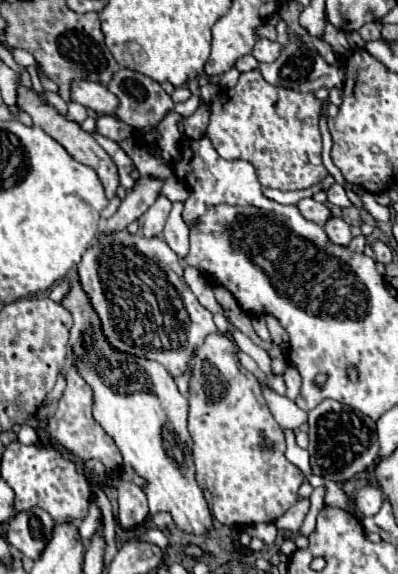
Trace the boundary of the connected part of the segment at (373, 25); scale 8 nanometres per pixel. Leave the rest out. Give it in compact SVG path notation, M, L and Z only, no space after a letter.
M371 21L371 23L365 23L361 29L359 29L359 35L363 37L363 41L371 41L371 39L379 39L381 33L381 23L379 21Z

